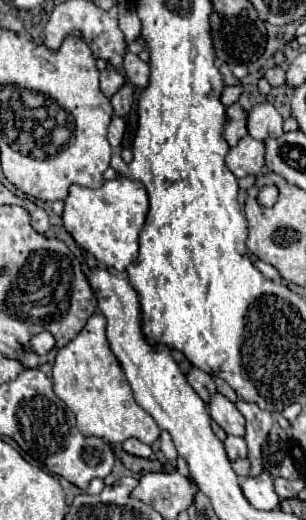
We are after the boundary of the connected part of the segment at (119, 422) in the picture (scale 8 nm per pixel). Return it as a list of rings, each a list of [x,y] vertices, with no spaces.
[[[94,313],[86,327],[68,345],[58,349],[52,373],[54,393],[76,415],[76,427],[84,435],[100,437],[106,443],[124,443],[136,437],[144,443],[154,443],[160,437],[160,427],[132,397],[132,389],[106,341],[106,319]]]

